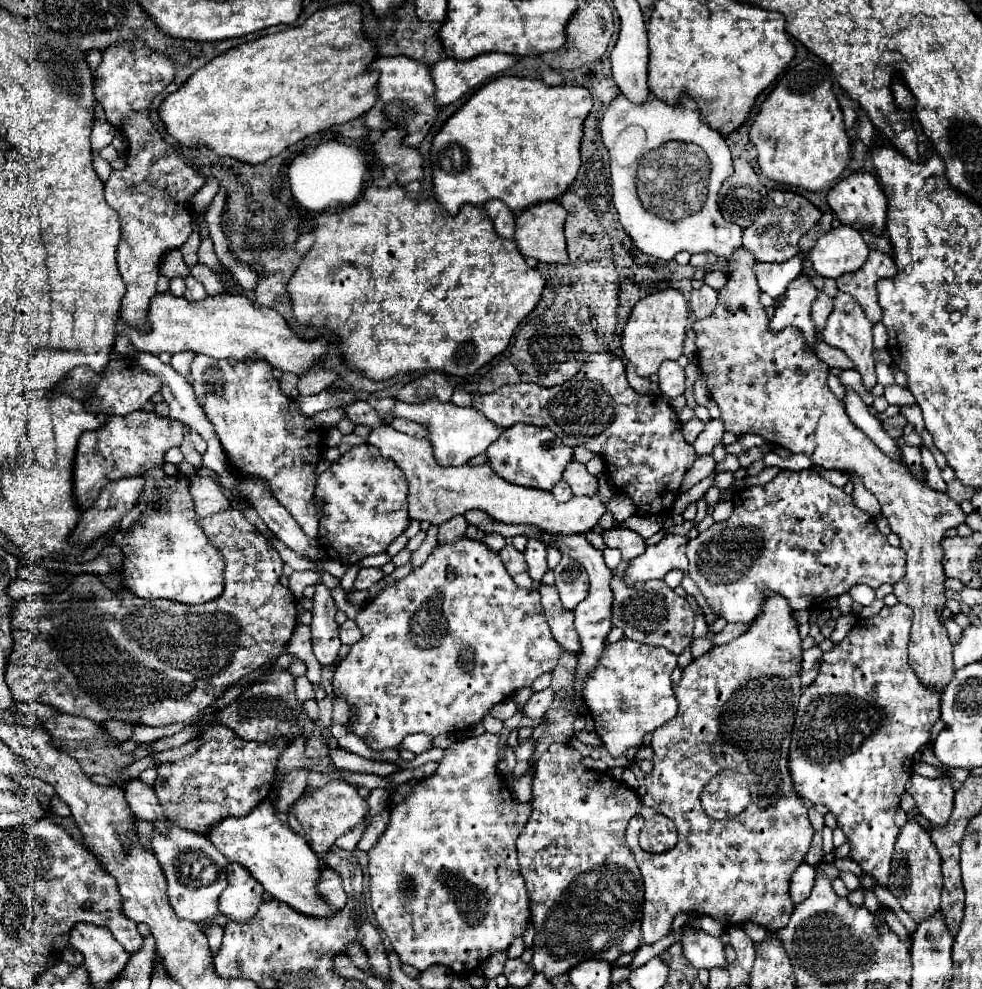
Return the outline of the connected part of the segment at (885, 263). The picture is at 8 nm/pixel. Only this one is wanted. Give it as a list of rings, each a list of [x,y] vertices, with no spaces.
[[[874,249],[874,251],[870,251],[870,257],[862,269],[838,277],[836,285],[842,293],[852,295],[862,305],[866,317],[872,323],[878,323],[882,319],[882,307],[876,297],[876,283],[880,279],[894,277],[898,273],[896,269],[898,267],[894,263],[892,255],[886,255],[886,253],[880,253]]]

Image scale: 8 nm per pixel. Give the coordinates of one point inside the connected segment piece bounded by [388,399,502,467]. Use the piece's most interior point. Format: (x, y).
(457, 434)

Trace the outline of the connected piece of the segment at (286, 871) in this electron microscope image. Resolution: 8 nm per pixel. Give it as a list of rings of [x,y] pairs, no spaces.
[[[268,799],[254,807],[252,813],[242,819],[222,819],[208,831],[206,837],[228,861],[244,865],[274,899],[284,901],[294,911],[308,917],[334,917],[338,913],[318,895],[318,879],[322,871],[318,855],[310,849],[302,835],[292,831],[288,823],[282,823],[276,817]]]

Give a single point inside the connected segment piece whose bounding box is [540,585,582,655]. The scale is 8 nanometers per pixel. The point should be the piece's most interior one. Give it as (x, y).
(561, 622)

